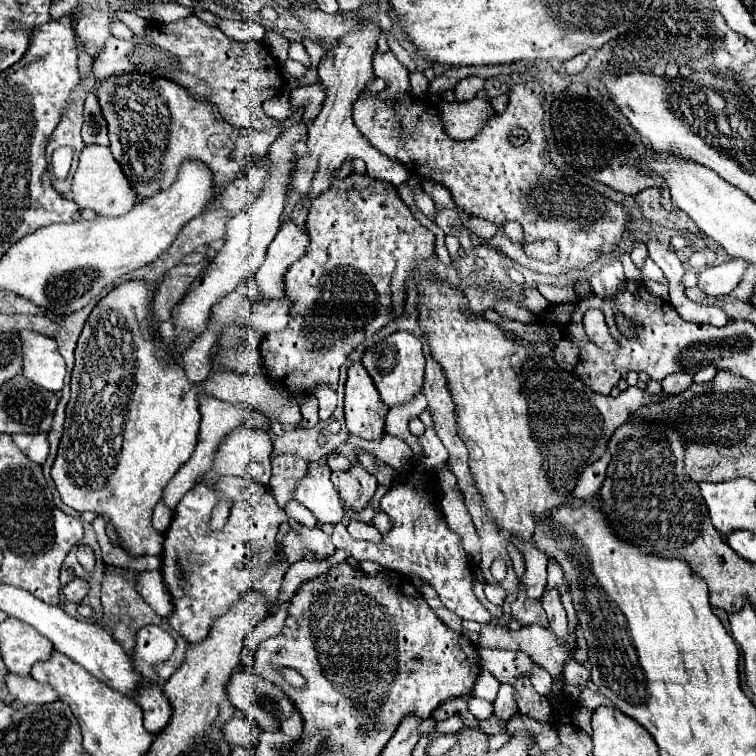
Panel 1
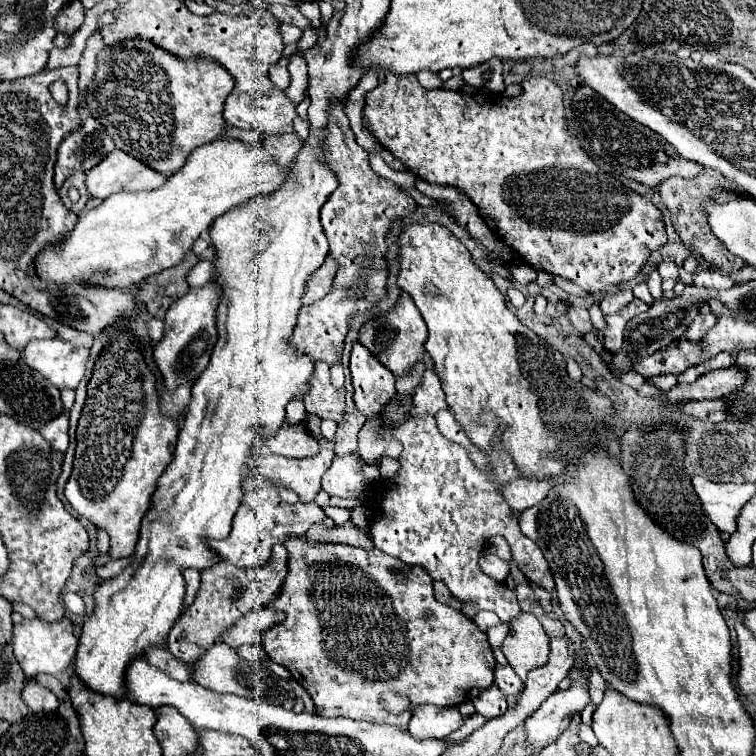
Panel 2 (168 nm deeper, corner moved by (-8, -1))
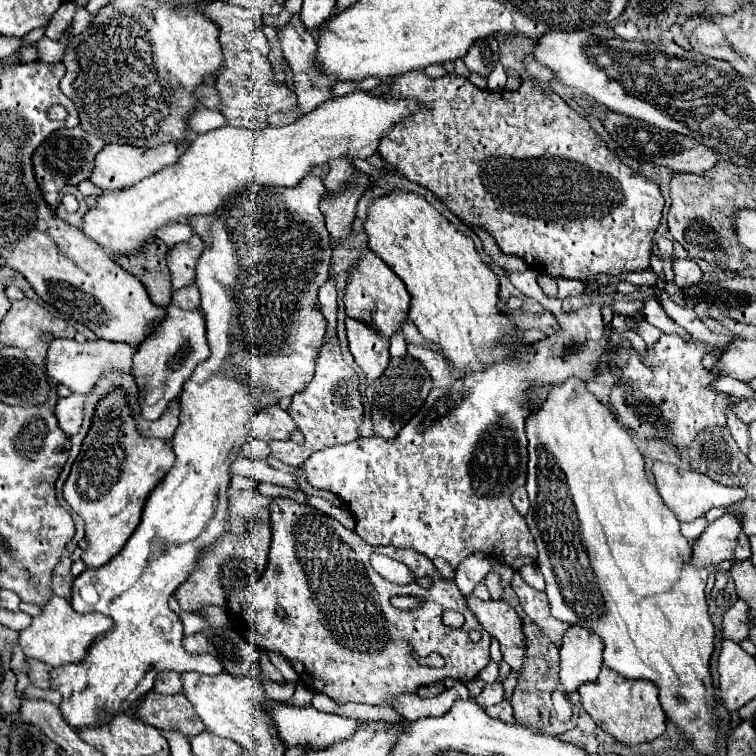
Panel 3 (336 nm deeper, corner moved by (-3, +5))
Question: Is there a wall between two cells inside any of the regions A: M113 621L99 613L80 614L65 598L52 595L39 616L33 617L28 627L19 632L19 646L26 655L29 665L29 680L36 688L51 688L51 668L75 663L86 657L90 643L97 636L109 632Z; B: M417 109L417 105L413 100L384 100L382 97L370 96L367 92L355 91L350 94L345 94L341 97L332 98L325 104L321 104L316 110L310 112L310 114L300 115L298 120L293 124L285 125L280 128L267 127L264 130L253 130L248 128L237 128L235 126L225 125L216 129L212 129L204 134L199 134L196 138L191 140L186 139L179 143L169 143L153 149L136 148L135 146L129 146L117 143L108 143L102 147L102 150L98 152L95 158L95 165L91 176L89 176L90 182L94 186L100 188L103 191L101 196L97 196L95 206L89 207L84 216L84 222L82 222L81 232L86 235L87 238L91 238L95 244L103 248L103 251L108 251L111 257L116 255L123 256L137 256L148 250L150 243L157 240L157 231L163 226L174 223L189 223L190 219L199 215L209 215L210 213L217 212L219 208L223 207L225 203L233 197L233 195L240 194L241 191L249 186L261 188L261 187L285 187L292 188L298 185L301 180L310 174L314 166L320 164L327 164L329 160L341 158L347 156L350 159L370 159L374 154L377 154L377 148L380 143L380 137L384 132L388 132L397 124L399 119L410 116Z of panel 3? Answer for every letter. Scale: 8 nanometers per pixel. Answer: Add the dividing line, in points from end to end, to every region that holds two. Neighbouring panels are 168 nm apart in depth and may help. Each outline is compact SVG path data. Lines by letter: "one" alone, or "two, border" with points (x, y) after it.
A: two, border (27, 659), (42, 661), (51, 667)
B: two, border (190, 140), (174, 163), (165, 165), (133, 184), (103, 192)

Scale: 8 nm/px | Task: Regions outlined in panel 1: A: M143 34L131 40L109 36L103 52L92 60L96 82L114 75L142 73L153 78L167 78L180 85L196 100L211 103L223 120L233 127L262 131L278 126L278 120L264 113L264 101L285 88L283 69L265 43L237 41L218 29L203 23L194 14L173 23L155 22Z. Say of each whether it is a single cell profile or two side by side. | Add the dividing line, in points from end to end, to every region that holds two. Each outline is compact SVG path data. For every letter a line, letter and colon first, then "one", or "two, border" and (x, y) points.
A: one

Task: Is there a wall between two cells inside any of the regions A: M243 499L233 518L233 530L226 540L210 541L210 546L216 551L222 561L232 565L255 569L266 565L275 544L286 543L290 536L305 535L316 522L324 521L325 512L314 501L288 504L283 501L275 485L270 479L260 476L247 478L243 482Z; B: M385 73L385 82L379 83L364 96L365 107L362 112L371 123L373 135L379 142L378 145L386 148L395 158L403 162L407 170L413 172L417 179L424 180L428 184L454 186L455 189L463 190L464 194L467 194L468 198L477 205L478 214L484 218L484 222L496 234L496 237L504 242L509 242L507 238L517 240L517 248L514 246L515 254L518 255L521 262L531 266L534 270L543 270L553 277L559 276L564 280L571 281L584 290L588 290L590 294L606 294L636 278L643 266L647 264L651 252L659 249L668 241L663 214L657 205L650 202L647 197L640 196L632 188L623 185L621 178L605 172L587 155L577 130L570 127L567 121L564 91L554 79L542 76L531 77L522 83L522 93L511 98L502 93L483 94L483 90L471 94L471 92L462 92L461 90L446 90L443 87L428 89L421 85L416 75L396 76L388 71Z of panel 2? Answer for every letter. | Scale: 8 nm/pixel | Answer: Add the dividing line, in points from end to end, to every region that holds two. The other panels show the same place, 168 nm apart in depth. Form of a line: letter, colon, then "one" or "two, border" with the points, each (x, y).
A: one
B: one

